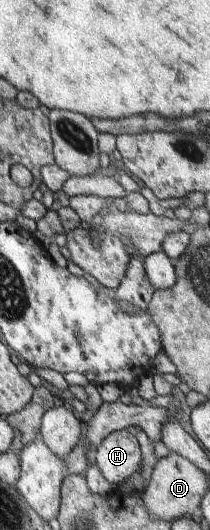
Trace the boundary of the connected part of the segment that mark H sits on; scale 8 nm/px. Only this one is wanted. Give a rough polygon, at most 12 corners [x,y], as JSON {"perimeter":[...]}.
{"perimeter":[[115,430],[93,450],[92,463],[118,485],[141,463],[138,441]]}

